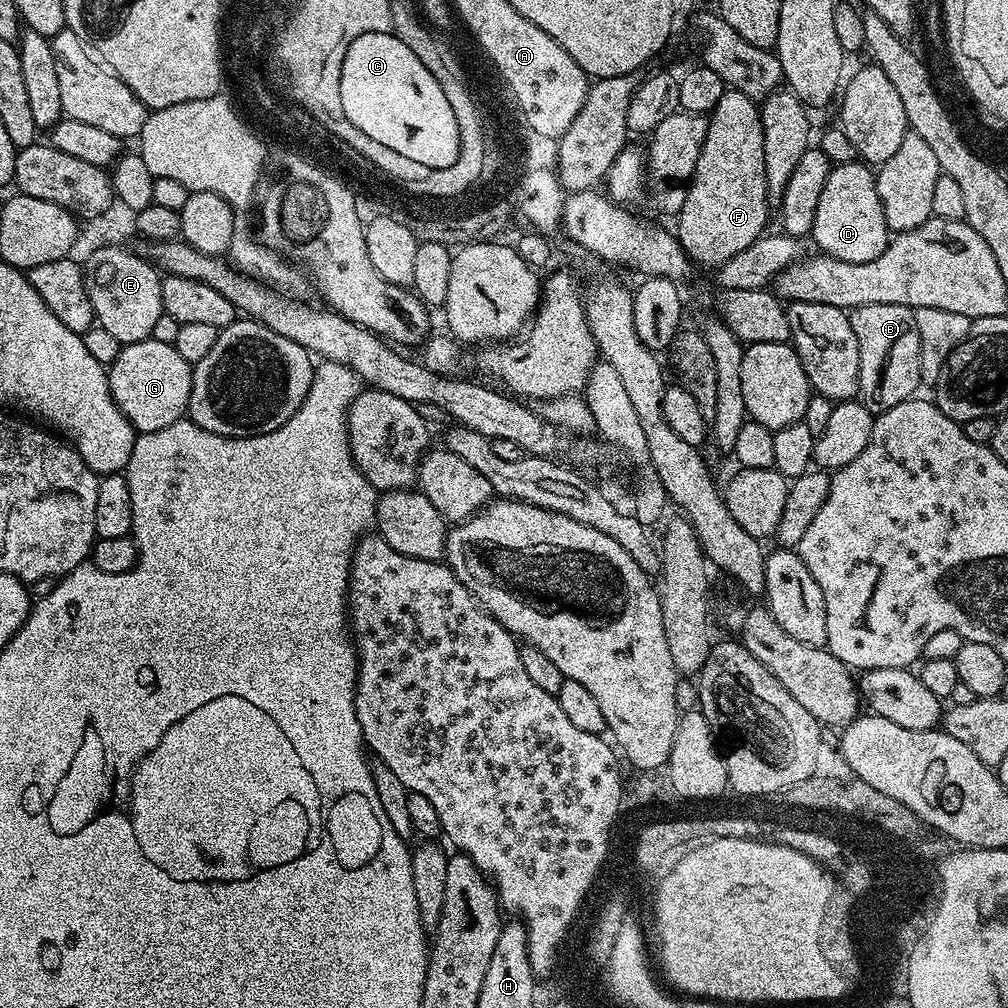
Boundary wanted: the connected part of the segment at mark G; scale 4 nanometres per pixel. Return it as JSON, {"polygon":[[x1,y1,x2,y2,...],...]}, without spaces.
{"polygon":[[151,338,121,347,118,358,108,368,110,394,118,410,137,433,162,430,170,422,178,422,187,413,193,365,178,354,173,344]]}

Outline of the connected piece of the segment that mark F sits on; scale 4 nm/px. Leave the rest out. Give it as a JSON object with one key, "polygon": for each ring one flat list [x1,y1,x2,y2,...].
{"polygon":[[728,88,718,98,708,119,706,142,702,142,702,154,698,154,698,166,691,180,687,181,684,192,684,204,681,206,678,219,680,225,674,228,675,236,693,265,705,264,709,270,715,270,730,258,737,256,750,242,765,235,766,218,770,201,766,186,766,150,762,150,762,118,757,101,738,94,738,90]]}

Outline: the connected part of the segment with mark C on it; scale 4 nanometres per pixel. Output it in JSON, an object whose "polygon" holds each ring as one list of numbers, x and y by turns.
{"polygon":[[392,32,362,33,348,47,340,71,338,108,352,116,356,112,355,131,369,132,384,150,402,150,406,158,421,159,434,166,450,167,459,150,458,122,442,86,431,68,418,62,416,52,406,46]]}

